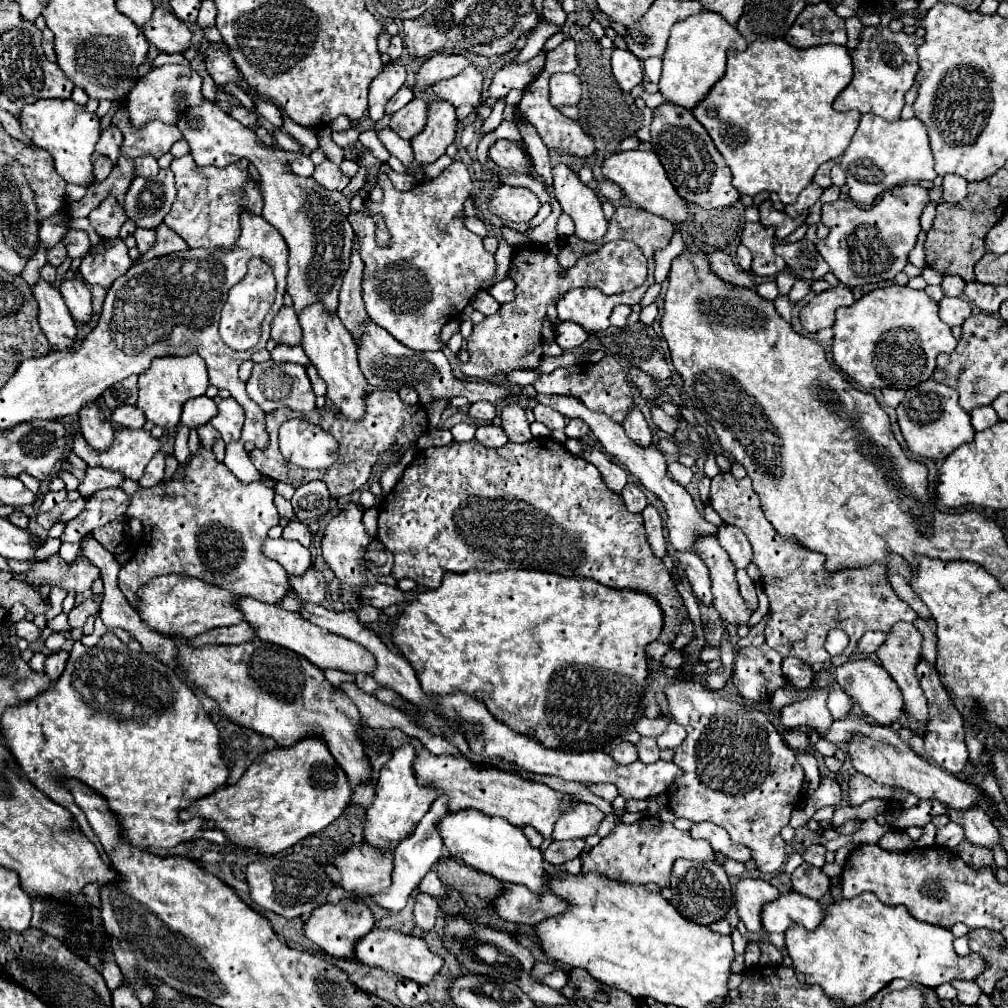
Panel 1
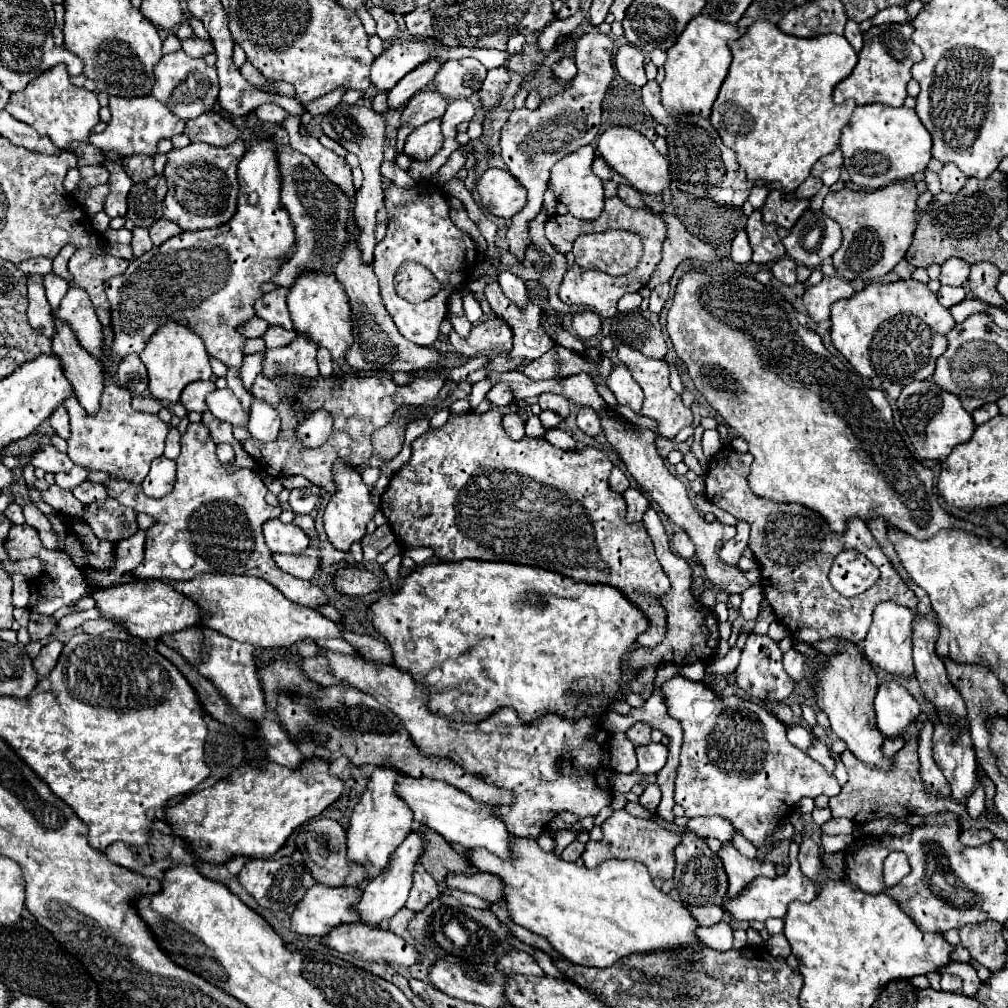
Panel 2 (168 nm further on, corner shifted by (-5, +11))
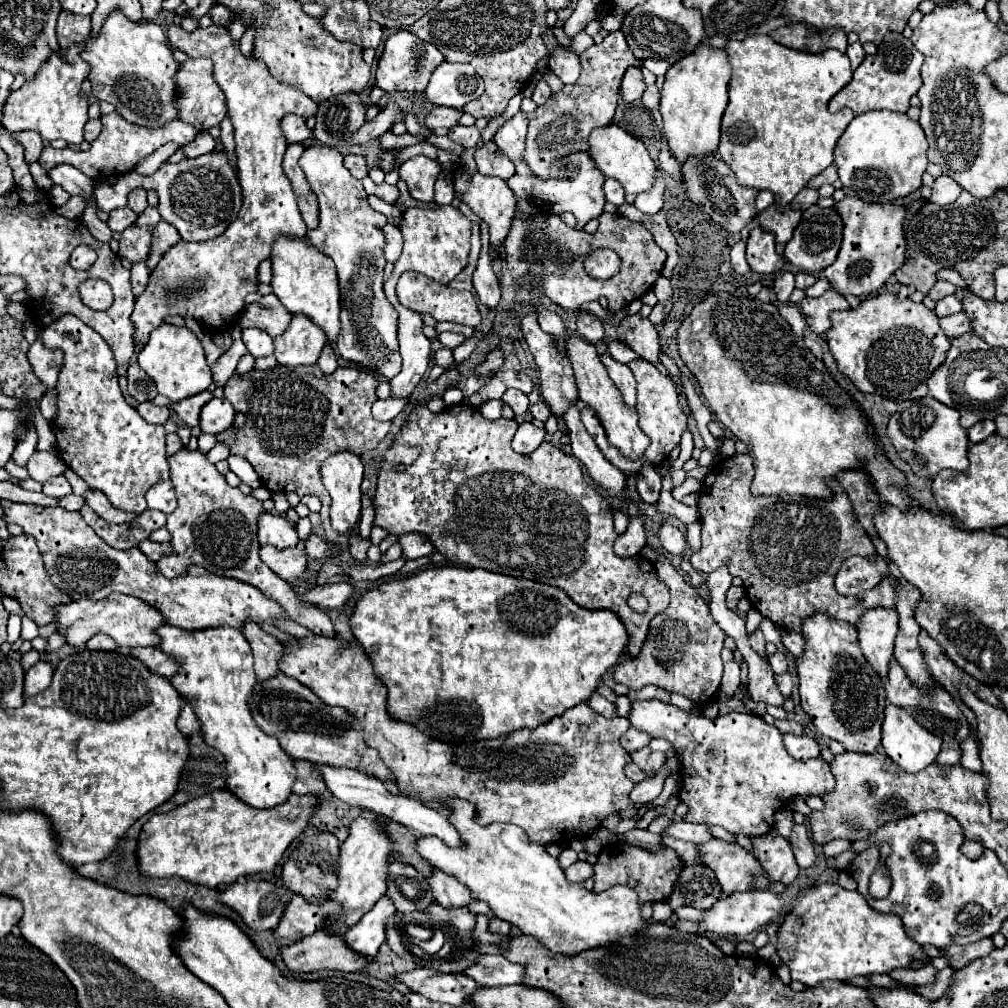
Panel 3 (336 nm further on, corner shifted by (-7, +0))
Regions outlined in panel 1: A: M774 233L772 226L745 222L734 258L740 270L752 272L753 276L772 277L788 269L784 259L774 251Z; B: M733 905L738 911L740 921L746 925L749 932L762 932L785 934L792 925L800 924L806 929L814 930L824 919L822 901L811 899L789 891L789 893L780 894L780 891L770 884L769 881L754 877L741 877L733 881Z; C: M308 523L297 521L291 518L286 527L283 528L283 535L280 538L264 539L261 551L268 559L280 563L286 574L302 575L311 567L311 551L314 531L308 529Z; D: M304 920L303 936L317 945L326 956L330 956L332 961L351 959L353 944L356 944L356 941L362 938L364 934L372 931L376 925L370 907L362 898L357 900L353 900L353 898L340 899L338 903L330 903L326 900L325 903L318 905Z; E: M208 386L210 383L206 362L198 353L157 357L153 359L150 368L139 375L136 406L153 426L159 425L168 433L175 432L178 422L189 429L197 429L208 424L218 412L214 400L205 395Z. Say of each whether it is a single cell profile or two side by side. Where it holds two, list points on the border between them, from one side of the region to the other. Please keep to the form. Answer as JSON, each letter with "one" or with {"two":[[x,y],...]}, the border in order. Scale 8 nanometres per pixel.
{"A":{"two":[[741,245],[751,254],[751,271]]},"B":{"two":[[781,894],[768,900],[760,908],[760,925],[763,930]]},"C":{"two":[[281,537],[299,541],[308,548]]},"D":"one","E":{"two":[[204,394],[190,398],[181,407],[180,421]]}}

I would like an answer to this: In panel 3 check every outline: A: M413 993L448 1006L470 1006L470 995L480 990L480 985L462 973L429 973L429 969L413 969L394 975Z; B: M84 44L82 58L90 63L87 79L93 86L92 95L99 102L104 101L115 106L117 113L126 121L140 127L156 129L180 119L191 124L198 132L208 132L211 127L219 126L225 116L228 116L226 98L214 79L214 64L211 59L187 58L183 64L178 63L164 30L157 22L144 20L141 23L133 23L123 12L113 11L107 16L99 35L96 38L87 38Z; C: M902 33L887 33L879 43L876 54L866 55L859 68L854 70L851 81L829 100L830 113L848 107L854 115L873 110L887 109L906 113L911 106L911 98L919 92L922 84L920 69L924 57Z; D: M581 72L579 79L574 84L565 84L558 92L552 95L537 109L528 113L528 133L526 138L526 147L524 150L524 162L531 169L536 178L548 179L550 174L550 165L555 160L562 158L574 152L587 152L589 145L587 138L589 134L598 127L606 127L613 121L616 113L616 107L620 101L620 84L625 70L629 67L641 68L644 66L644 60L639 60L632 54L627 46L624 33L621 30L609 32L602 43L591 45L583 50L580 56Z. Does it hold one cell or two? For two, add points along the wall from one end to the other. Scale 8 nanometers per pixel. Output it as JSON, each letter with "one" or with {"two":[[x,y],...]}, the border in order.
{"A":"one","B":{"two":[[182,64],[174,75],[174,82],[177,87],[175,105],[179,118]]},"C":"one","D":"one"}

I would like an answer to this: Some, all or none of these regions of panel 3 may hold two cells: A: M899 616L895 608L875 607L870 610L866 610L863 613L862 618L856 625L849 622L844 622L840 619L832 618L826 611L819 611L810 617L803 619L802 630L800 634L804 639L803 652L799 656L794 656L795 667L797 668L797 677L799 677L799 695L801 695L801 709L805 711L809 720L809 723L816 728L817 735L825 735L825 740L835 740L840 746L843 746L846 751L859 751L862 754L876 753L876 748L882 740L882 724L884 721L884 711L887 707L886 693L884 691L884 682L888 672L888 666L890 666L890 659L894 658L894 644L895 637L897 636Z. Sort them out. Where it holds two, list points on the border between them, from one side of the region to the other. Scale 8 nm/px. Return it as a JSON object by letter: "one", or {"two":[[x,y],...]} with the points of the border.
{"A":{"two":[[854,625],[858,646],[864,658],[884,679]]}}

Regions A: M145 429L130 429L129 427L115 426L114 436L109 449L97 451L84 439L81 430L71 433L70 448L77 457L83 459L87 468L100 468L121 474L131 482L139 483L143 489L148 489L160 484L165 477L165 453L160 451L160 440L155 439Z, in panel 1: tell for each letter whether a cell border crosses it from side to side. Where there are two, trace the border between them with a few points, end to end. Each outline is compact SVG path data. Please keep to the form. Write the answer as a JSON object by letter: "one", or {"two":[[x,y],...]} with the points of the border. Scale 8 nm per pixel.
{"A":{"two":[[159,450],[144,467],[143,474],[137,482]]}}

